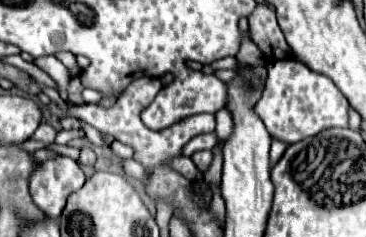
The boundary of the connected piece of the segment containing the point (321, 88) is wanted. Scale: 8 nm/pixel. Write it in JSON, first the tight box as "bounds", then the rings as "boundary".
{"bounds":[256,59,348,145],"boundary":[[[294,59],[274,61],[268,65],[268,79],[264,93],[256,103],[256,113],[264,121],[272,139],[278,139],[286,145],[298,143],[306,137],[314,137],[330,127],[348,127],[348,101],[330,83],[328,77],[314,73],[304,63]]]}

